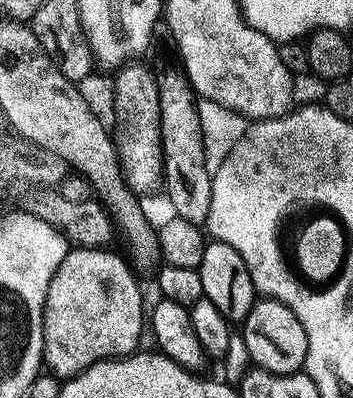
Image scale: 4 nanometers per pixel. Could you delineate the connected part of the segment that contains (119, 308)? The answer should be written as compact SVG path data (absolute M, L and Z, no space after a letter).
M69 249L58 272L50 280L50 288L44 305L44 362L57 379L67 380L81 374L99 362L109 358L122 358L125 354L137 353L140 337L146 334L146 306L140 291L137 271L127 261L123 262L111 249Z

